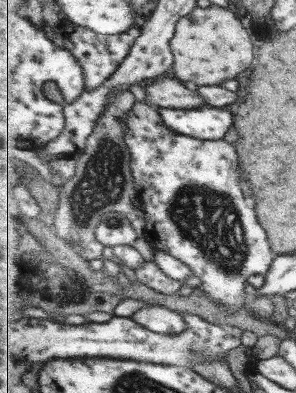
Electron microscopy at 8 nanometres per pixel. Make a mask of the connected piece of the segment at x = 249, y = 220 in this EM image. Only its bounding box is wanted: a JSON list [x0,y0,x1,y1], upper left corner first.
[125,100,276,310]

